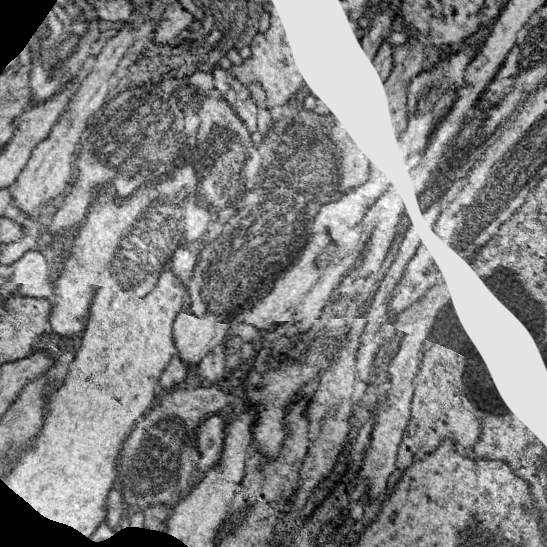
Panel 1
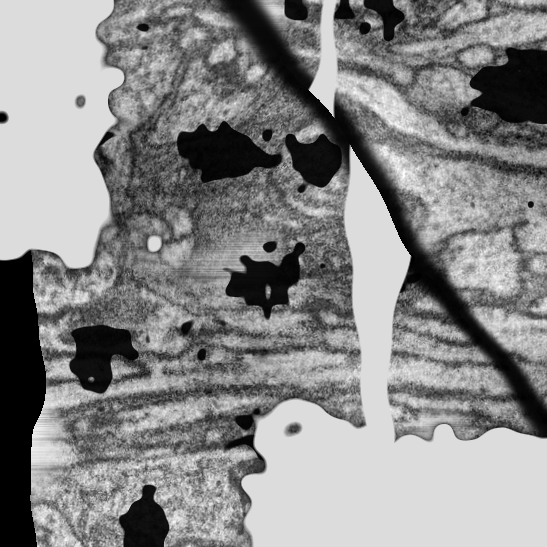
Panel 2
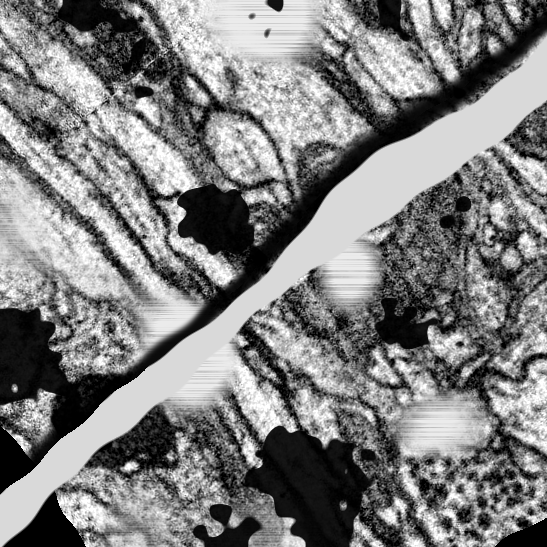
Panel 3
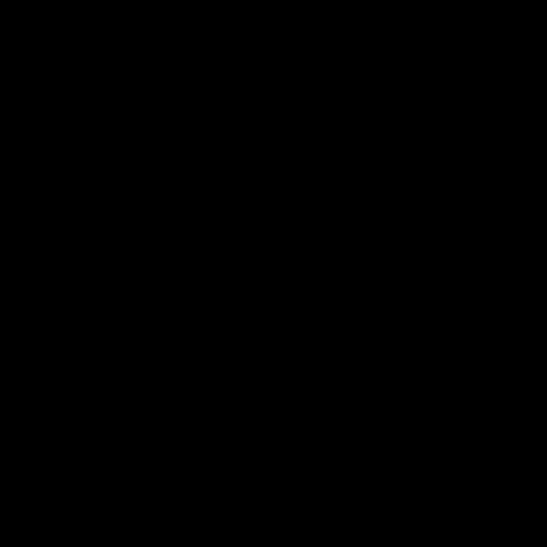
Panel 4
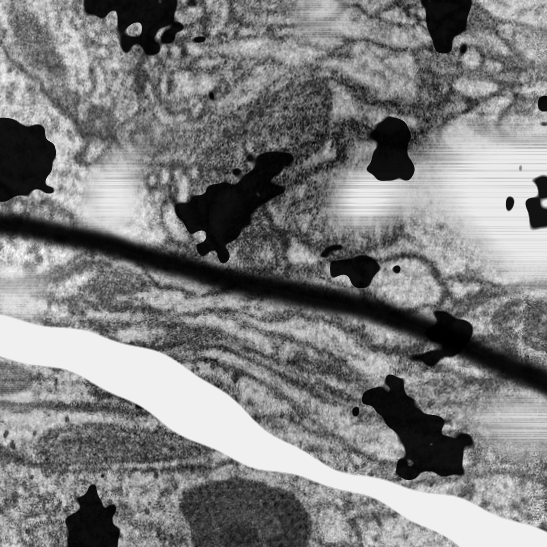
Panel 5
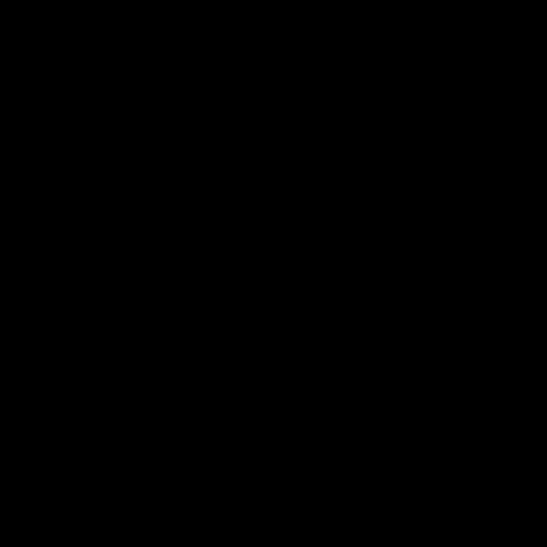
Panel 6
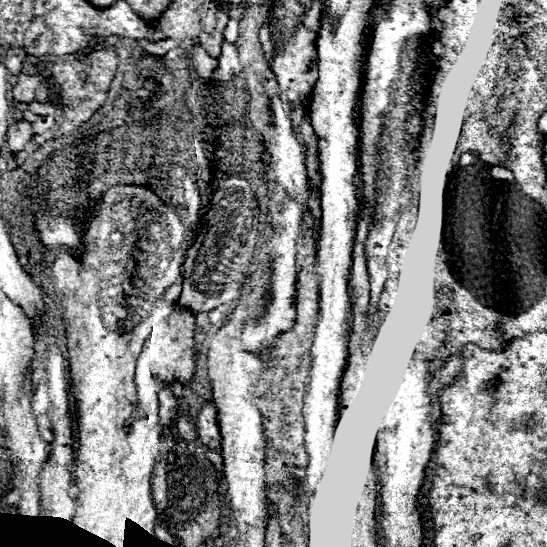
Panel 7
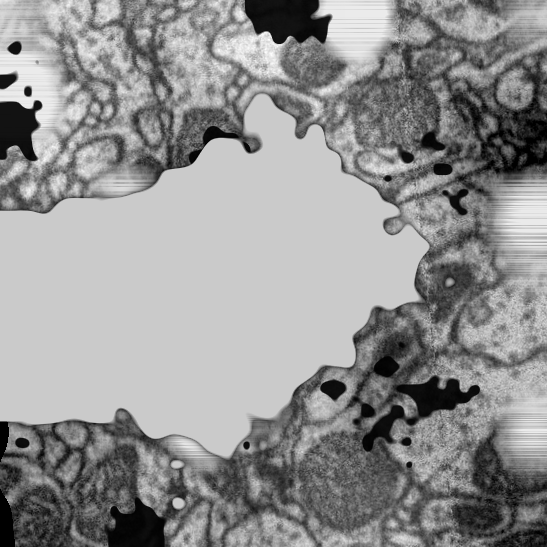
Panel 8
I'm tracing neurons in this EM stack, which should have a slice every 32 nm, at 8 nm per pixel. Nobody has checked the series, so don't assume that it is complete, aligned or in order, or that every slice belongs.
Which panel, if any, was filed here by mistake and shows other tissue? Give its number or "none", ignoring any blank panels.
8

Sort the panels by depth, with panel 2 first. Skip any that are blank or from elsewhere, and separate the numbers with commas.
2, 7, 3, 5, 1

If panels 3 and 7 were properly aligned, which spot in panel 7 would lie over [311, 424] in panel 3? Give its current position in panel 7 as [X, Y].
[307, 72]

